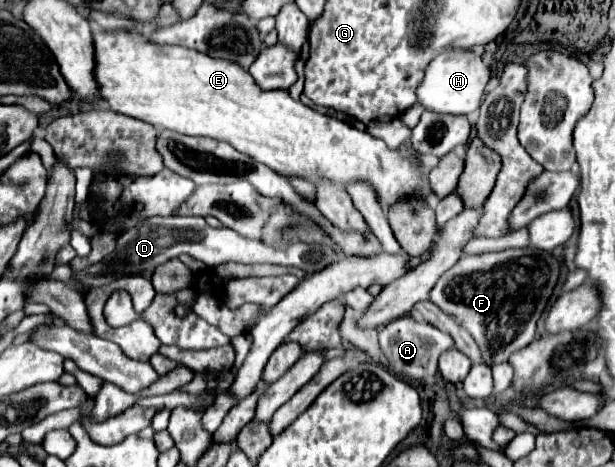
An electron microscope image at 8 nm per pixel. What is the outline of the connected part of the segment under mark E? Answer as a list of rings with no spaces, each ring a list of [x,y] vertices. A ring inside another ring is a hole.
[[[93,32],[93,42],[101,96],[109,108],[119,114],[143,120],[157,130],[173,130],[187,136],[207,136],[229,142],[235,150],[263,162],[283,178],[301,176],[315,186],[319,180],[329,180],[341,188],[347,188],[351,182],[365,182],[375,190],[385,212],[405,200],[423,200],[429,204],[435,200],[435,192],[421,172],[419,160],[411,160],[399,148],[391,150],[381,138],[375,138],[369,132],[361,132],[335,116],[321,114],[305,106],[301,100],[293,100],[287,90],[261,90],[253,82],[253,76],[231,60],[217,60],[181,46],[157,46],[145,42],[145,36],[135,32]]]

